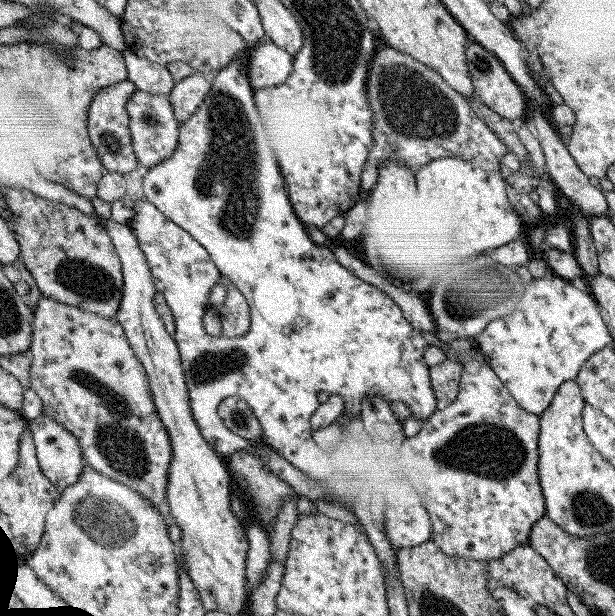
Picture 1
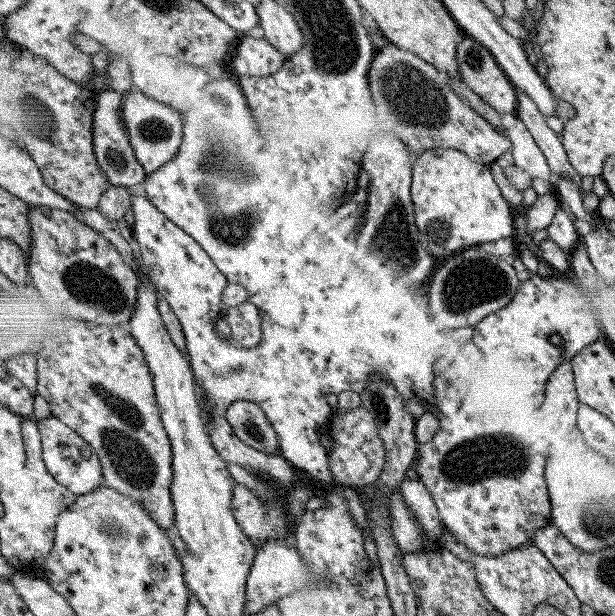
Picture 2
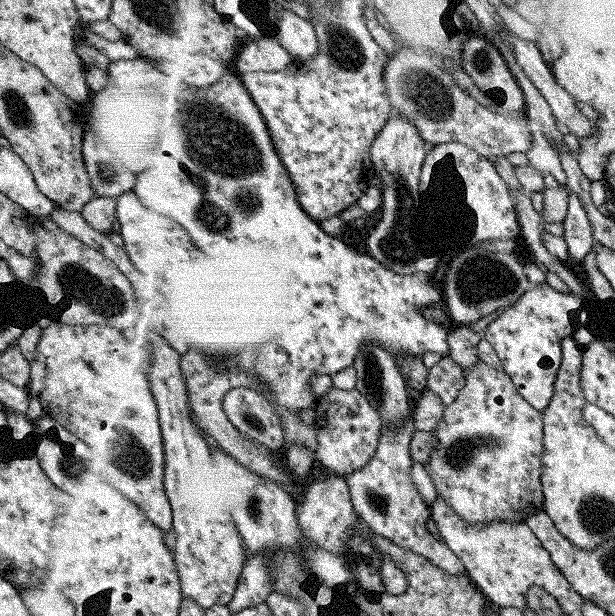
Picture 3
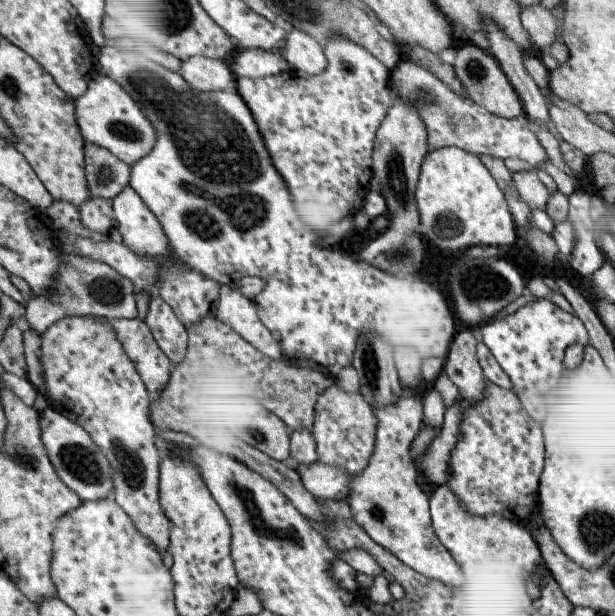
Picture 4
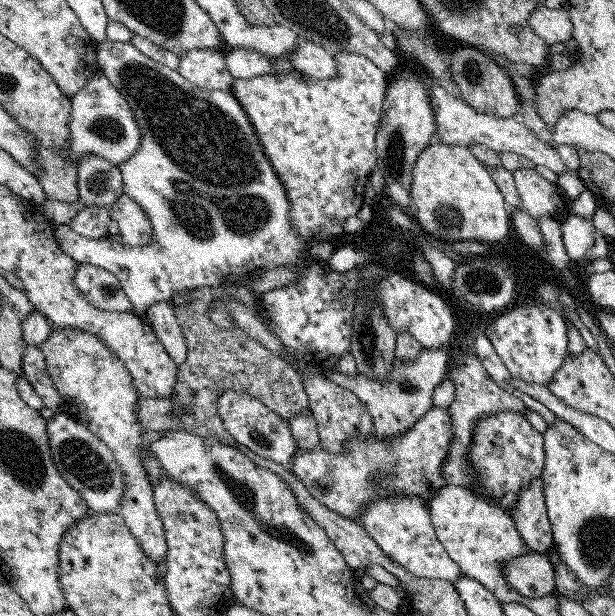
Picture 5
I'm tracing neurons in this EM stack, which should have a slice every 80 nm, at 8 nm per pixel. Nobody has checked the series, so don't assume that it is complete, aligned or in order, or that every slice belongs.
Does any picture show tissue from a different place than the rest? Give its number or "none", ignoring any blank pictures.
none

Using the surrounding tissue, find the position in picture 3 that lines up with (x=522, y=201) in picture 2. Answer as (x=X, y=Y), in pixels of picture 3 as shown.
(x=531, y=200)

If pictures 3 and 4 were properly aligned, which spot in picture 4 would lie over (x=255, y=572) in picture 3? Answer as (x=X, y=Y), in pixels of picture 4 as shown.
(x=253, y=579)

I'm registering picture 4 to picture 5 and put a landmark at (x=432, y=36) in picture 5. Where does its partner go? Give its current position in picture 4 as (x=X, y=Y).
(x=432, y=36)

